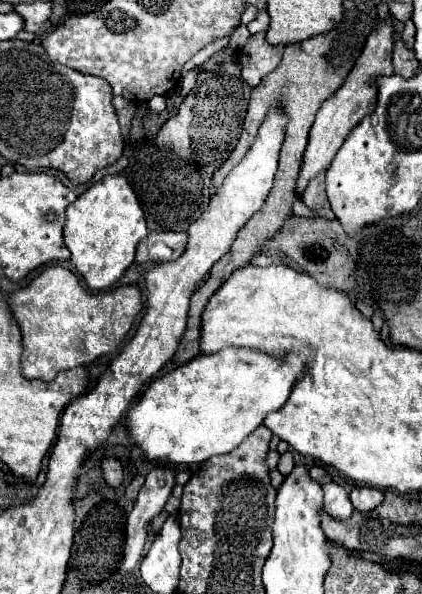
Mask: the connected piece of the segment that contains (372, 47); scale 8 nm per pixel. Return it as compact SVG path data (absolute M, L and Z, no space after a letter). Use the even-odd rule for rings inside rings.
M375 20L375 30L367 36L365 46L361 56L357 58L351 74L347 76L345 84L321 106L319 116L315 118L315 124L311 128L311 136L309 136L309 146L305 150L303 156L303 164L301 164L301 176L297 182L297 190L299 194L305 190L305 186L309 184L309 180L327 170L333 156L337 154L337 150L341 148L341 144L345 142L345 138L349 136L349 132L357 126L357 122L371 114L377 106L377 84L375 78L379 76L391 76L393 74L393 64L391 64L391 52L393 52L393 22L391 20Z

